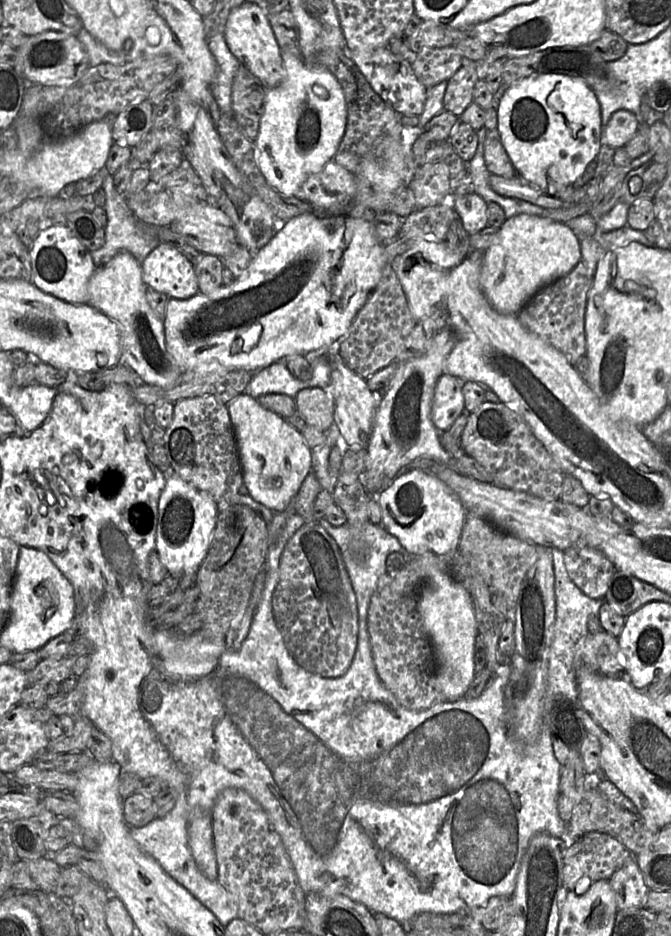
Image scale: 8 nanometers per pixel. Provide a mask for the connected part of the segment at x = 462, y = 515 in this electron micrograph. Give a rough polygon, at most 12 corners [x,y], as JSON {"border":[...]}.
{"border":[[434,475],[377,495],[382,526],[412,556],[458,549],[466,510]]}

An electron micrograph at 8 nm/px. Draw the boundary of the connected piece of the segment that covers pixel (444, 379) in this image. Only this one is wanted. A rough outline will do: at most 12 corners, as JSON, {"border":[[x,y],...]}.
{"border":[[443,374],[431,419],[440,433],[465,412],[464,382]]}

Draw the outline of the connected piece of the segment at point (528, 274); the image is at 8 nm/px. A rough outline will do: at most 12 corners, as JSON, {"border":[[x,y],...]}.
{"border":[[519,214],[484,251],[480,284],[517,315],[580,261],[565,223]]}

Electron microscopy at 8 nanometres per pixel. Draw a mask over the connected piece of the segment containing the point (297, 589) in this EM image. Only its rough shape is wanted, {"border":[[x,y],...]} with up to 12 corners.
{"border":[[319,523],[288,541],[273,614],[301,667],[354,659],[356,595]]}

